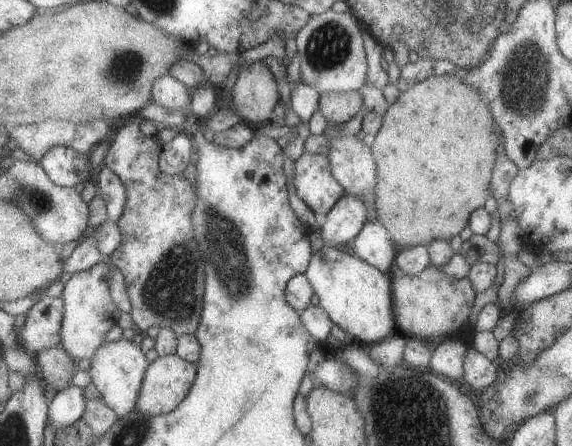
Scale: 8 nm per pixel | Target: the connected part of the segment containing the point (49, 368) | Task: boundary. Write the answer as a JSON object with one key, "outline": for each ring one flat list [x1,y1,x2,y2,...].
{"outline":[[51,347,34,355,39,374,44,382,52,384,55,391,63,390,70,385,75,374,73,359,61,347]]}

